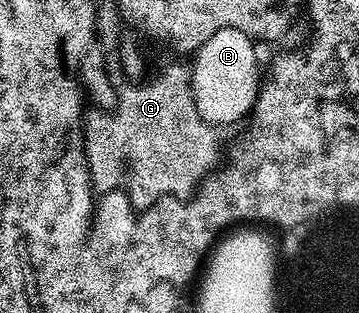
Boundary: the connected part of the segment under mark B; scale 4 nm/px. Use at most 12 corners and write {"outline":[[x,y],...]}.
{"outline":[[218,30],[194,54],[197,113],[215,128],[253,111],[254,44]]}

